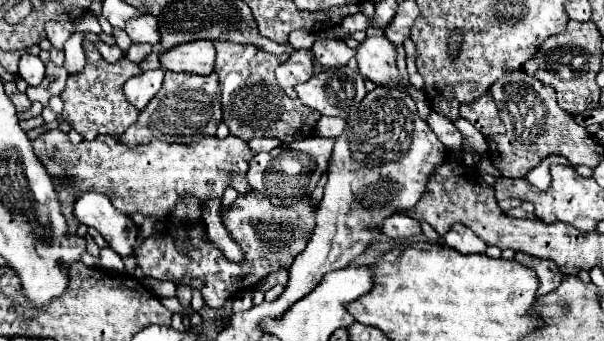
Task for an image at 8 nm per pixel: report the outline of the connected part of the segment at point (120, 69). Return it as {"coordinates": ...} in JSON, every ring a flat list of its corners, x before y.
{"coordinates":[[94,43,84,45,86,51,86,65,80,73,68,75,66,87,60,93,62,101,64,101,64,109,62,109,62,119,70,121,72,127,88,141,96,139,98,135,112,135,118,137,122,135,132,123,136,123,138,119,138,109,134,105,128,103,122,87,130,77,140,75,140,67,136,63,132,63,128,57,122,57,118,63,106,63,102,59,102,55,98,53,98,49,94,47]]}

